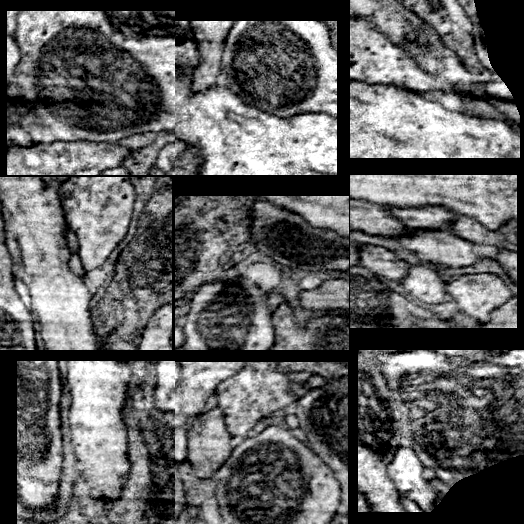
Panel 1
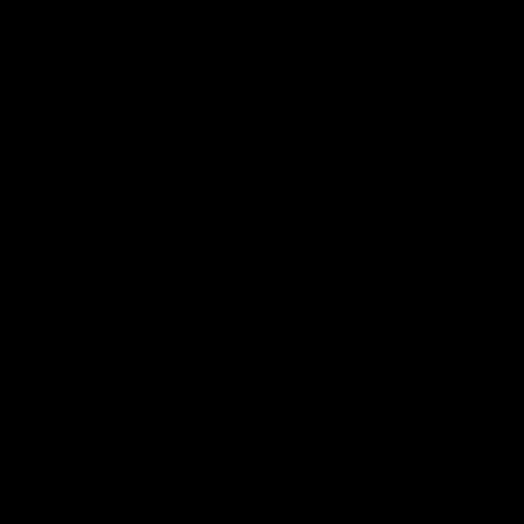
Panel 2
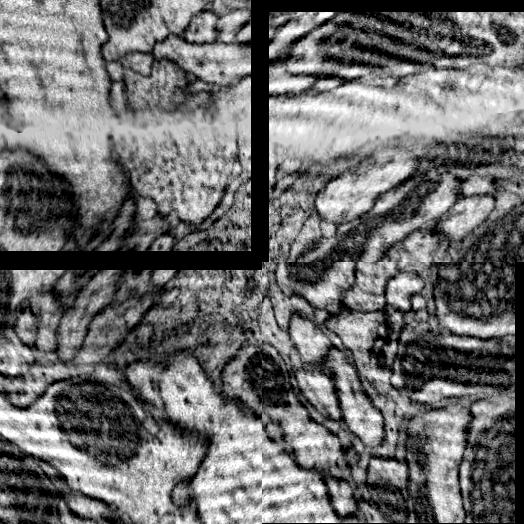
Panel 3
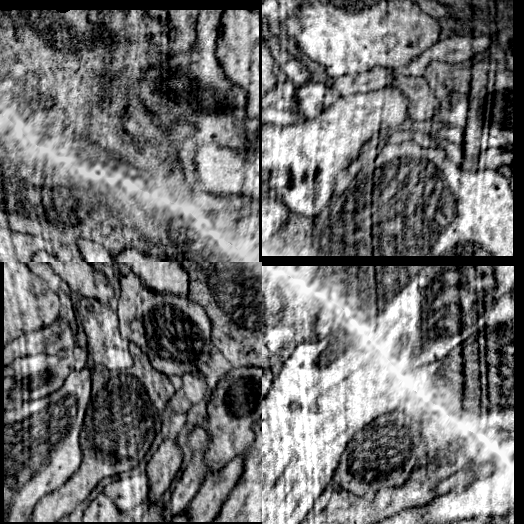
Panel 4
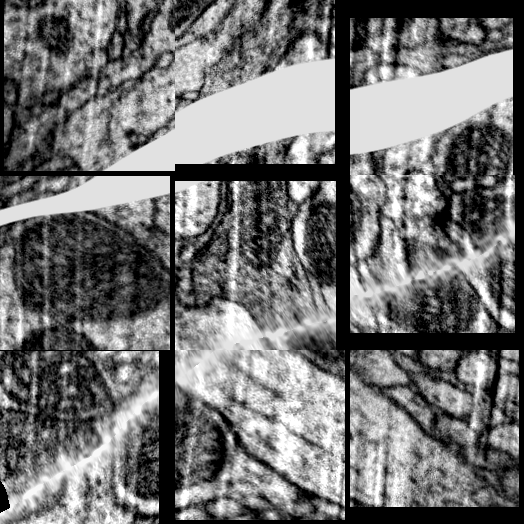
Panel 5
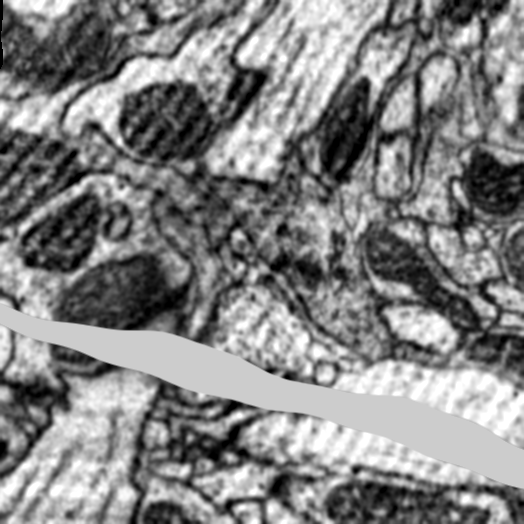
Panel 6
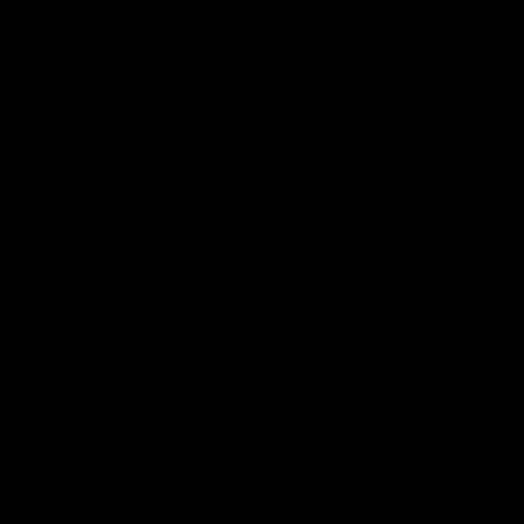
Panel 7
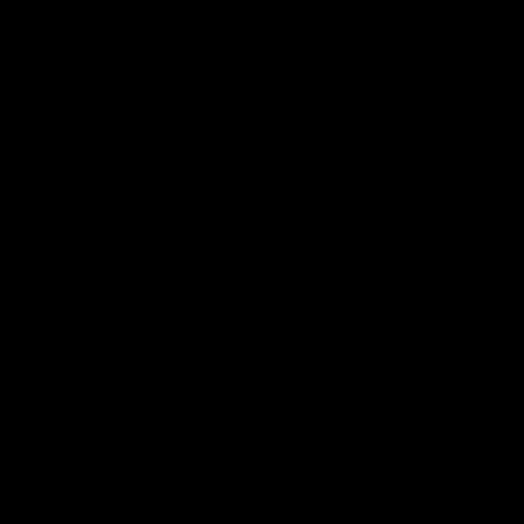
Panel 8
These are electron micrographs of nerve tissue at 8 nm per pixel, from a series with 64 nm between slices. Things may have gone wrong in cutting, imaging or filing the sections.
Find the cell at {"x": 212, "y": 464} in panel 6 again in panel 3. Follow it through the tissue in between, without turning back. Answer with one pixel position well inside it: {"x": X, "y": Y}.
{"x": 186, "y": 167}

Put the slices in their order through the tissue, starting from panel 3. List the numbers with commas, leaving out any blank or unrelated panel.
3, 6, 1, 5, 4

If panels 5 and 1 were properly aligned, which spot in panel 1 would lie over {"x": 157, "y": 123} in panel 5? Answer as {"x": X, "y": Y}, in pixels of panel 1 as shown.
{"x": 60, "y": 215}

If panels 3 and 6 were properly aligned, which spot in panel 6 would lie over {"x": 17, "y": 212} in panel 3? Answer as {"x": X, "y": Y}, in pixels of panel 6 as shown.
{"x": 80, "y": 293}

